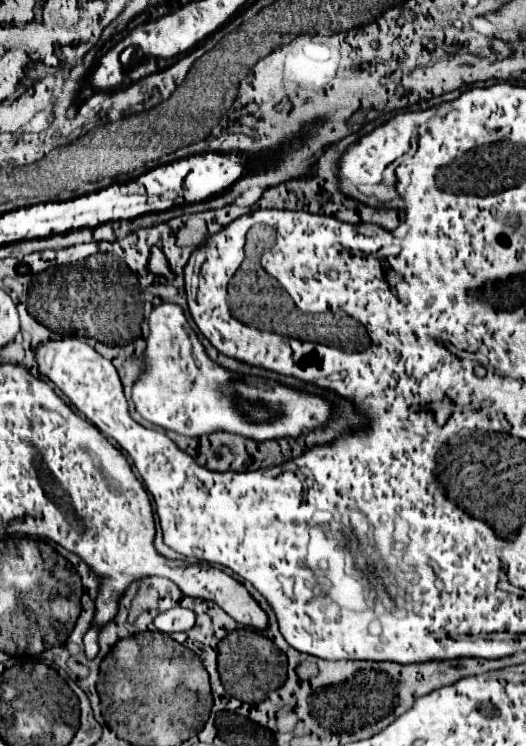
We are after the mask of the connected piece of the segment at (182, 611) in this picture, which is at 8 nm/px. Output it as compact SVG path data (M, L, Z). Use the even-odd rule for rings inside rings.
M177 606L177 608L171 608L171 610L161 612L157 616L155 618L155 628L159 632L165 632L165 634L183 632L183 630L189 630L189 628L195 626L195 618L197 618L197 614L193 610Z

